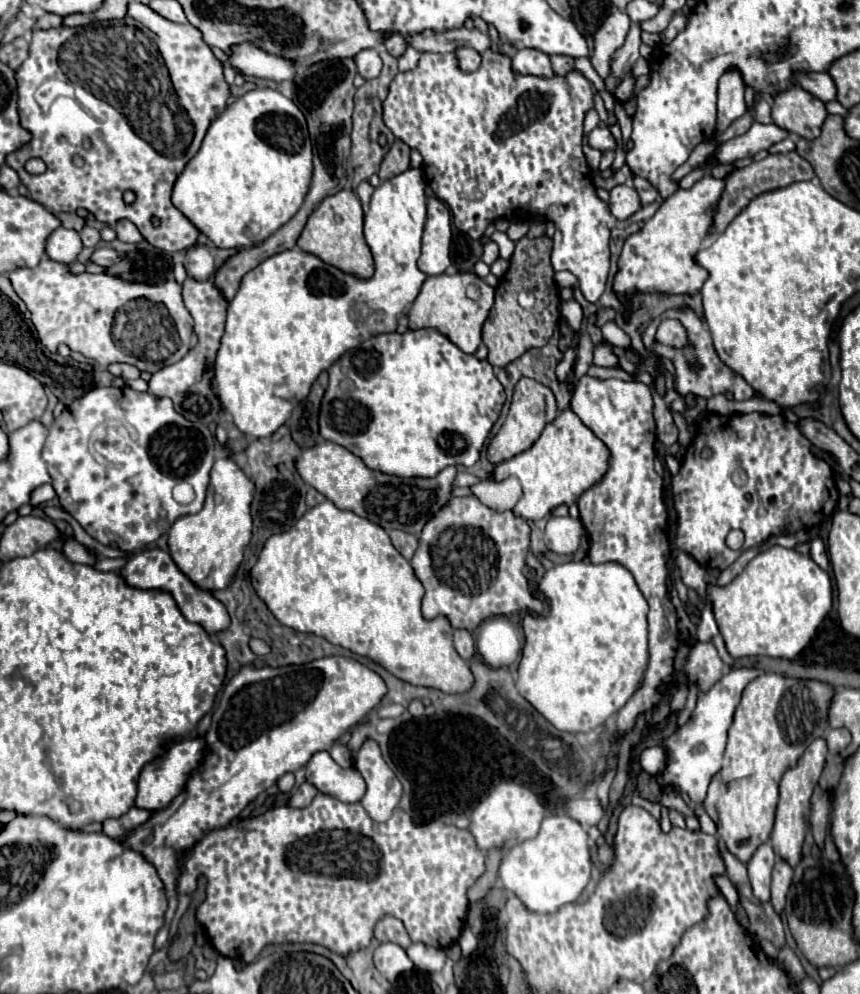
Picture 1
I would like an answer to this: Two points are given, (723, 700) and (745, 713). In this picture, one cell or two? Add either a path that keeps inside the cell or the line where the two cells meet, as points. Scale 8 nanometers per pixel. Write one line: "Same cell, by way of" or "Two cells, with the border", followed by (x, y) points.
Two cells, with the border (725, 766), (723, 753), (727, 733), (732, 725), (742, 692), (752, 680), (755, 680), (764, 672)

